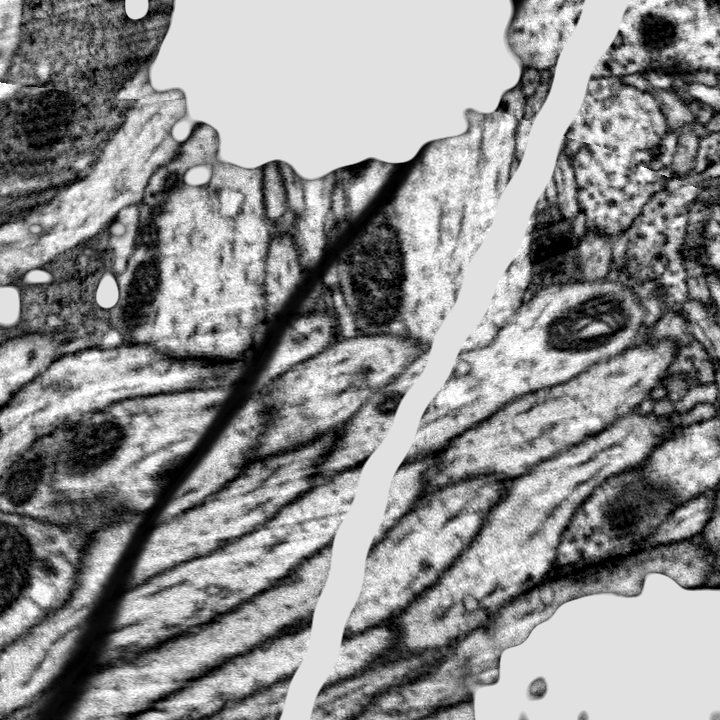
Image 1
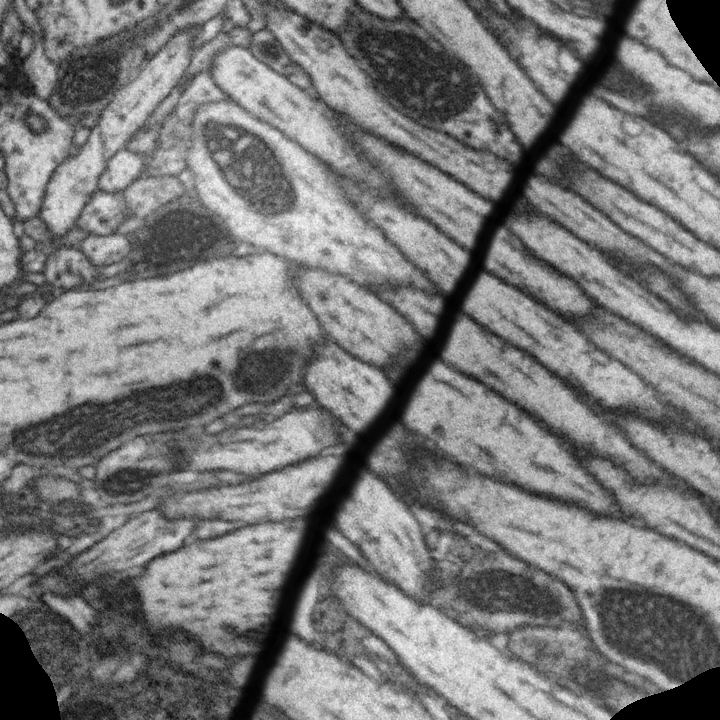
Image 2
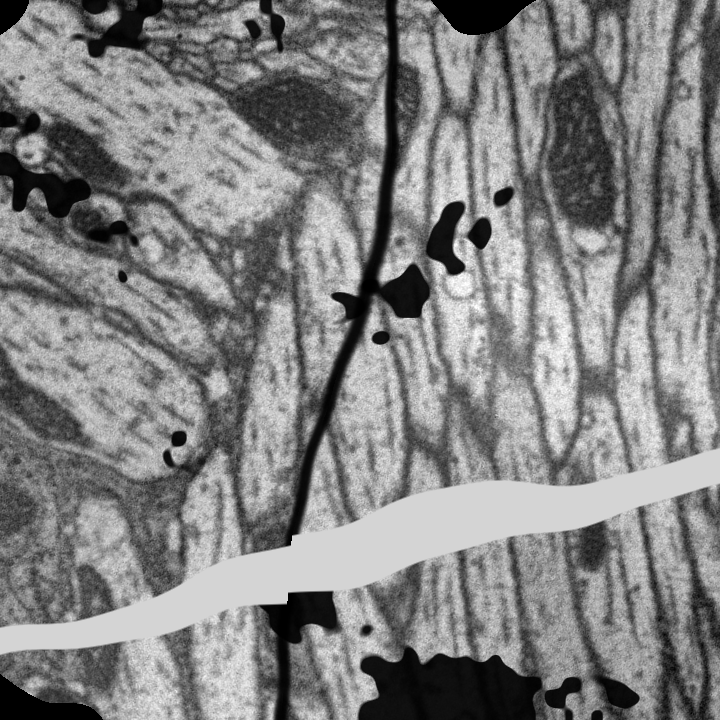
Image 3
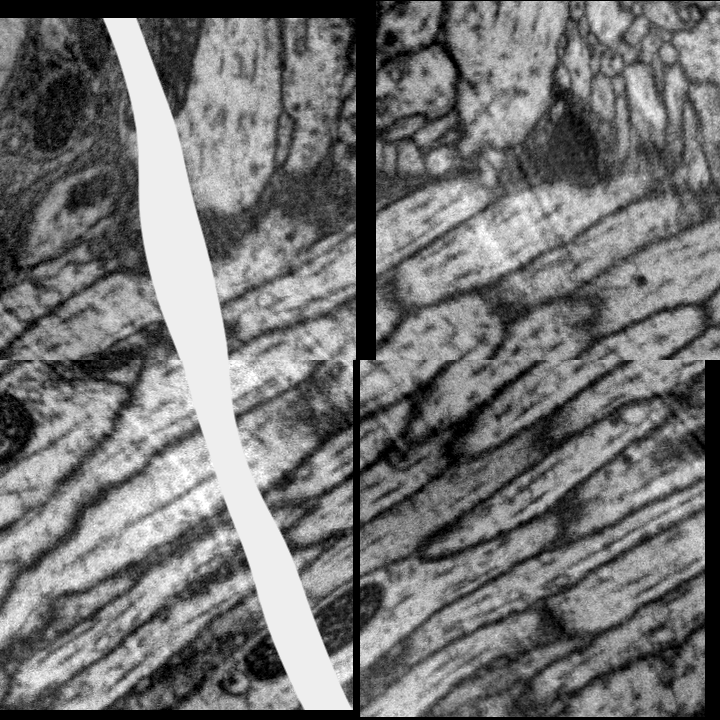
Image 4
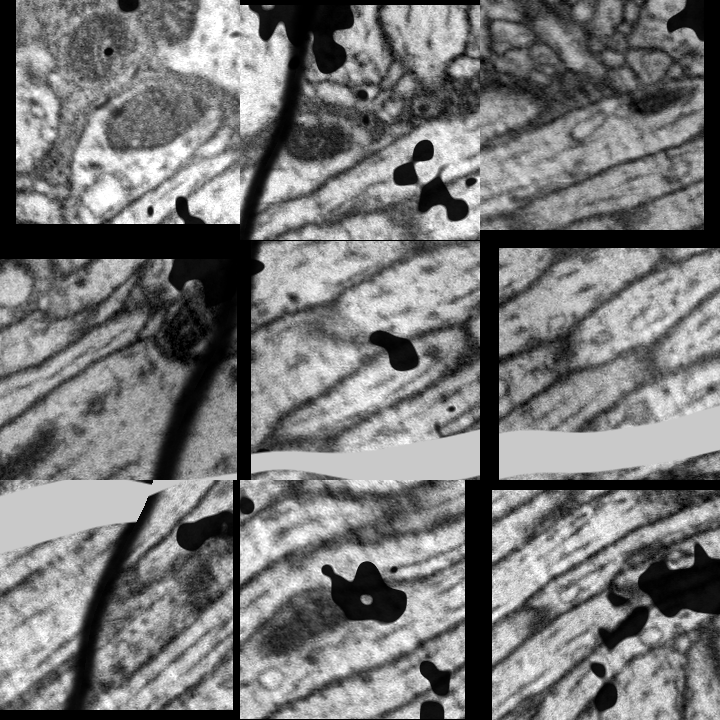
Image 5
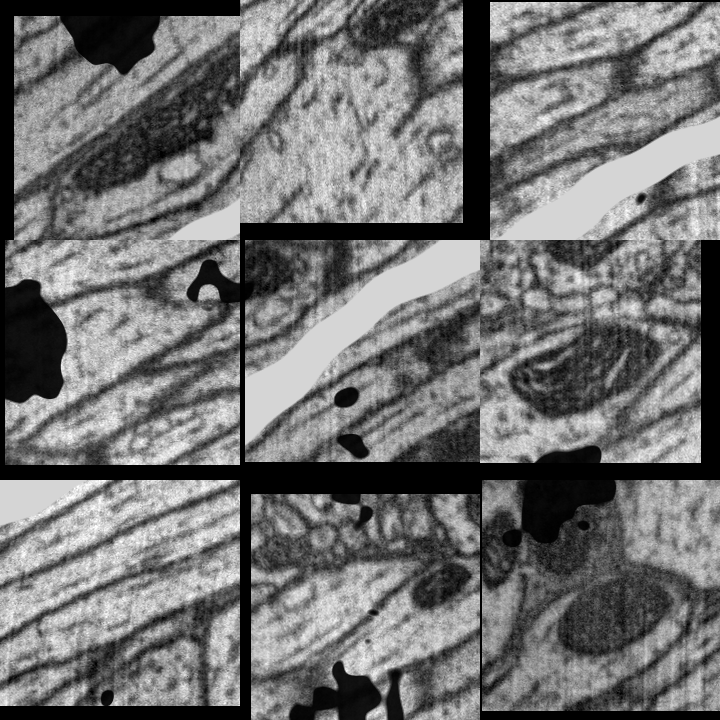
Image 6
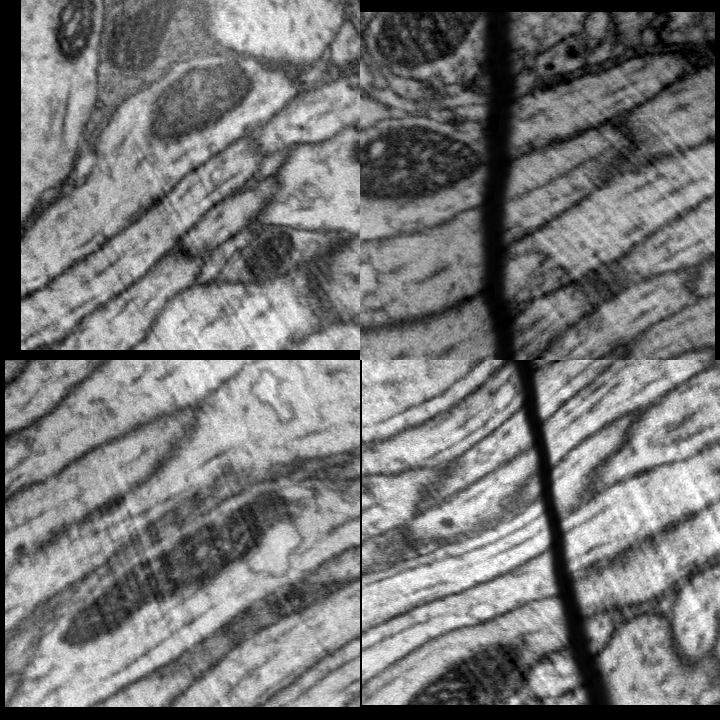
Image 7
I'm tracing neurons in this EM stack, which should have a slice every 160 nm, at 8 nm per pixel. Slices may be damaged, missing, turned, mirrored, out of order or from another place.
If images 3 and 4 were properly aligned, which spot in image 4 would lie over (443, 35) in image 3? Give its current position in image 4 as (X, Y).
(714, 307)

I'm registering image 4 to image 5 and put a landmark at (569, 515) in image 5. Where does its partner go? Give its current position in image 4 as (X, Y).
(574, 478)

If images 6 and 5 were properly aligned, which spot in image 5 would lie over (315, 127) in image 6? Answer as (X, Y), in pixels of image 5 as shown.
(125, 415)

